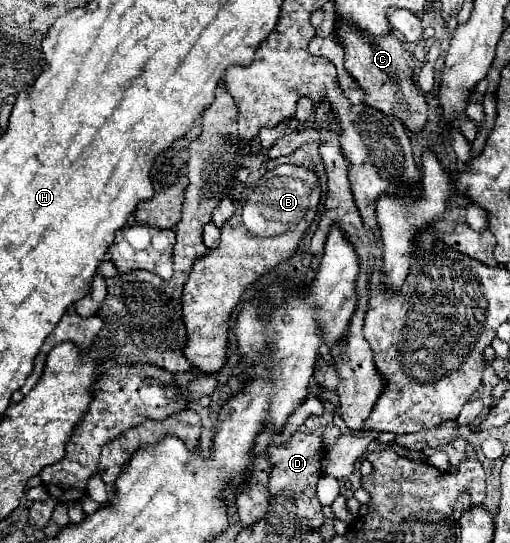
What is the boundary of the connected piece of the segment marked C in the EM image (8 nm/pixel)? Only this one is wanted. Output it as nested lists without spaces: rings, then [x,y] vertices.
[[[336,20],[336,28],[346,52],[344,66],[352,74],[358,86],[364,90],[364,104],[398,116],[406,124],[406,128],[412,132],[422,130],[428,114],[426,98],[420,96],[420,100],[400,100],[400,98],[410,98],[418,94],[418,88],[414,84],[414,58],[408,50],[404,50],[402,42],[392,34],[374,38],[362,32],[356,32],[354,28],[342,24],[340,20]]]

